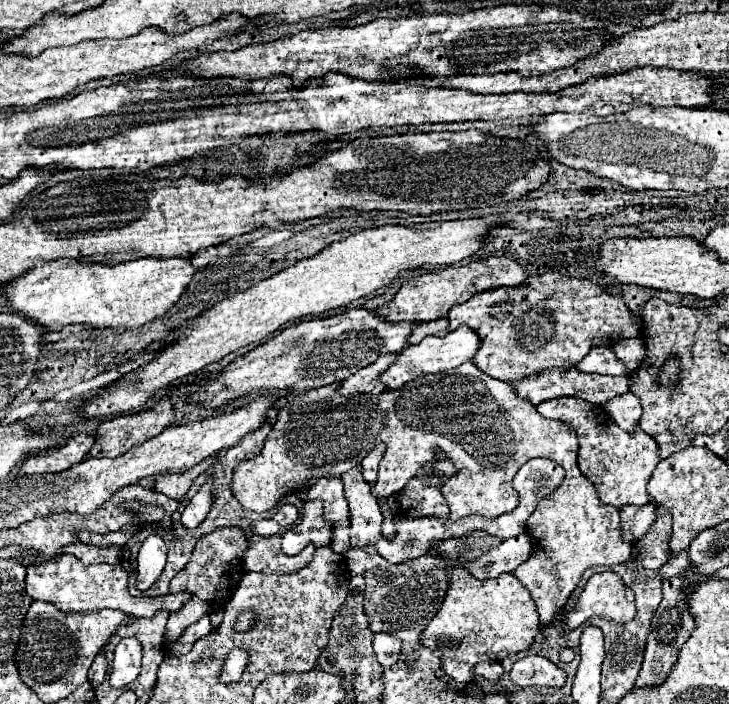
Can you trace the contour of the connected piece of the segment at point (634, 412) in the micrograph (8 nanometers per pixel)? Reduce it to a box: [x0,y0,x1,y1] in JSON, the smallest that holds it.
[606,392,642,428]

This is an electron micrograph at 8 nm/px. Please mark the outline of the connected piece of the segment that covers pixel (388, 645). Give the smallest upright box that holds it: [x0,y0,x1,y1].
[374,634,402,668]

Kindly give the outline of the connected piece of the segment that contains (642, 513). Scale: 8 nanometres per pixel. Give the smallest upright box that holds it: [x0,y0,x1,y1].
[620,503,656,542]

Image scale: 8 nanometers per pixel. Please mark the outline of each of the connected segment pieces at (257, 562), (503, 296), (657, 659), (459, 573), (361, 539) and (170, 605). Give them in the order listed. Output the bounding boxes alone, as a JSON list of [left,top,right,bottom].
[[244,536,316,575],[448,272,640,382],[636,580,694,686],[420,534,538,682],[342,466,382,546],[26,554,194,618]]

